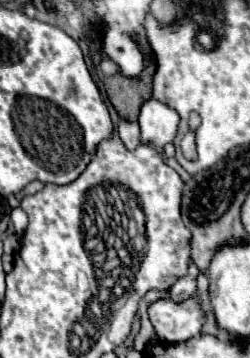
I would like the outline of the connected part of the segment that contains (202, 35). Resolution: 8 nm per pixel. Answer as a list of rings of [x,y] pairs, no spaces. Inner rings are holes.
[[[200,30],[198,36],[196,36],[196,42],[204,48],[204,50],[212,50],[216,46],[216,38],[210,30]]]

